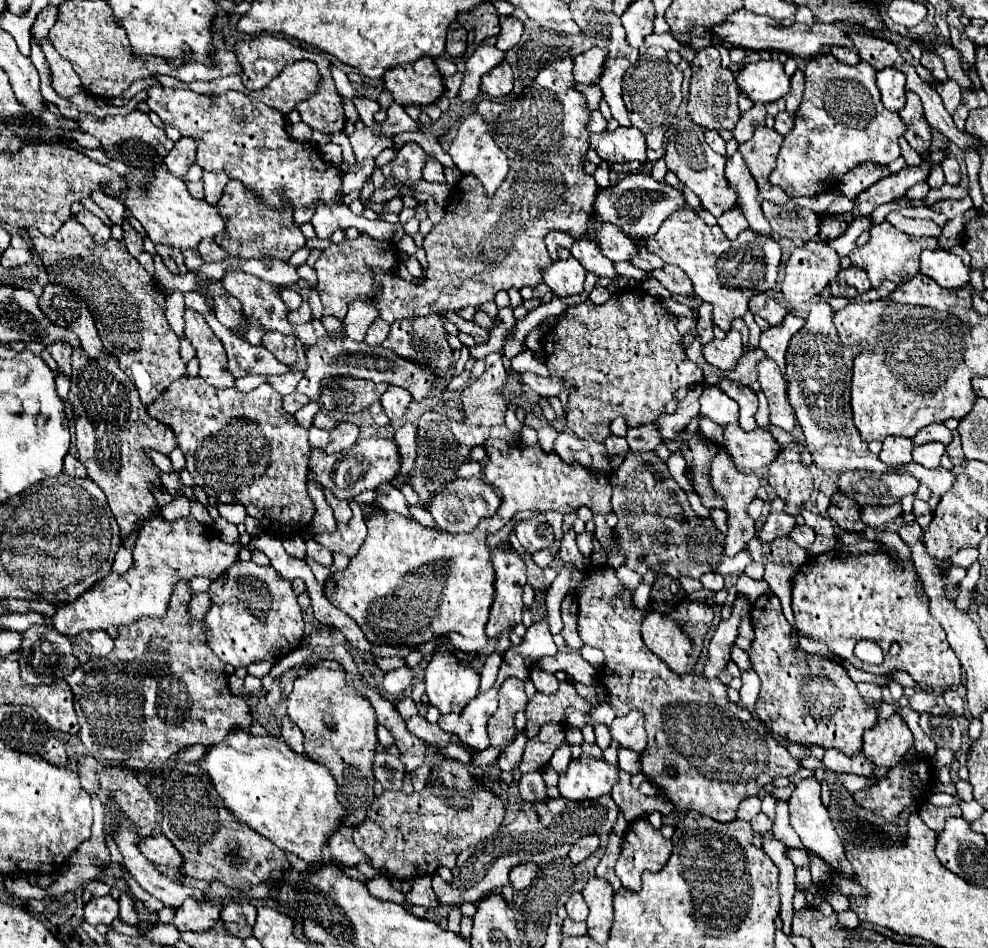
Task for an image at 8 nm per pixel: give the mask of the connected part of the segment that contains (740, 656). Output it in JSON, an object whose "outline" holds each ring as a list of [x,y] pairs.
{"outline":[[[735,644],[731,648],[731,659],[738,665],[741,672],[750,667],[749,654],[735,646]]]}

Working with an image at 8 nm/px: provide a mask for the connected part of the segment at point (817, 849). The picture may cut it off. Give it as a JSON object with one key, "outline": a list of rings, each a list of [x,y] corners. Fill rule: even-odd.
{"outline":[[[805,779],[805,781],[797,783],[797,787],[795,787],[793,795],[791,795],[791,801],[789,801],[791,827],[795,829],[795,833],[801,837],[803,845],[805,845],[811,853],[815,853],[817,857],[821,857],[823,861],[827,861],[835,871],[847,873],[847,875],[853,877],[853,867],[851,867],[851,863],[849,863],[847,857],[845,857],[843,843],[841,843],[837,831],[833,829],[833,823],[831,823],[831,819],[829,819],[827,809],[821,805],[819,791],[821,791],[821,785],[817,783],[817,779]]]}

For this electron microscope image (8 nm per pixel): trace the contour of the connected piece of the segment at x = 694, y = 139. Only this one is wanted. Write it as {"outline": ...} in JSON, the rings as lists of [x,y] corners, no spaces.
{"outline":[[[681,119],[677,123],[675,129],[671,129],[667,133],[667,153],[665,153],[665,165],[671,173],[677,175],[677,179],[689,187],[699,199],[703,209],[707,209],[711,215],[721,217],[723,211],[729,211],[733,207],[739,207],[739,197],[733,191],[733,187],[729,187],[729,181],[725,177],[725,163],[727,159],[719,153],[715,153],[703,137],[703,127],[695,125],[691,119]]]}

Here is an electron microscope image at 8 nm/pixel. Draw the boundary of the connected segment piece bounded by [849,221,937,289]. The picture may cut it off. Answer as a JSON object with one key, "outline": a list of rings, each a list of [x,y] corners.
{"outline":[[[883,221],[883,223],[871,227],[869,243],[861,249],[853,249],[849,253],[849,259],[851,259],[851,265],[865,269],[865,273],[869,275],[871,287],[879,289],[883,281],[901,283],[905,279],[911,279],[913,275],[917,275],[919,273],[919,255],[921,255],[923,249],[937,249],[937,239],[933,239],[933,237],[911,237],[911,235],[895,229],[891,223]]]}

